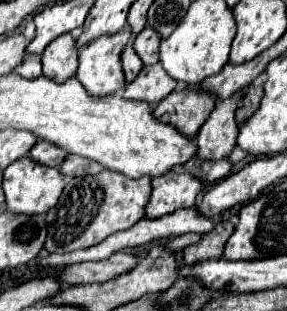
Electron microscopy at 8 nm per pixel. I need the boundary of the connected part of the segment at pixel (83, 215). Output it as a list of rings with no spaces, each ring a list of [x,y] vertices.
[[[103,170],[99,174],[69,178],[59,202],[47,212],[47,252],[73,252],[99,244],[107,236],[131,228],[143,218],[143,208],[151,194],[151,178],[141,176],[137,180],[127,178],[119,172]]]

